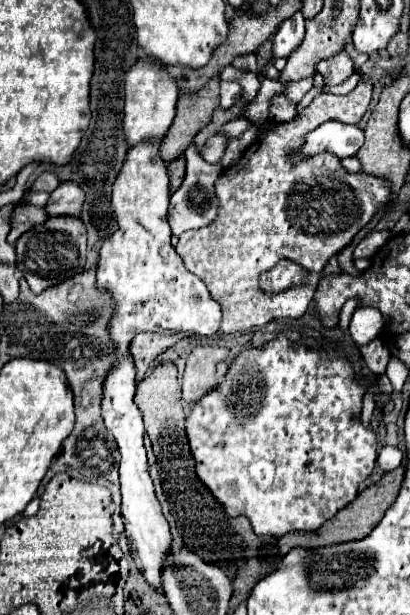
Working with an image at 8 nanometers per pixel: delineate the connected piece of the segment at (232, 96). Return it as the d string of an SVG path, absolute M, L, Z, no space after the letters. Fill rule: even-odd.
M220 81L220 107L228 109L240 99L240 85L236 81Z

